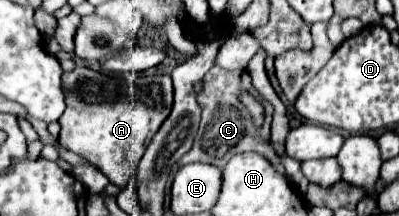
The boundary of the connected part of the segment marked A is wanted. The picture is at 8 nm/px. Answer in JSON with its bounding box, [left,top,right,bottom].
[58,67,172,189]

